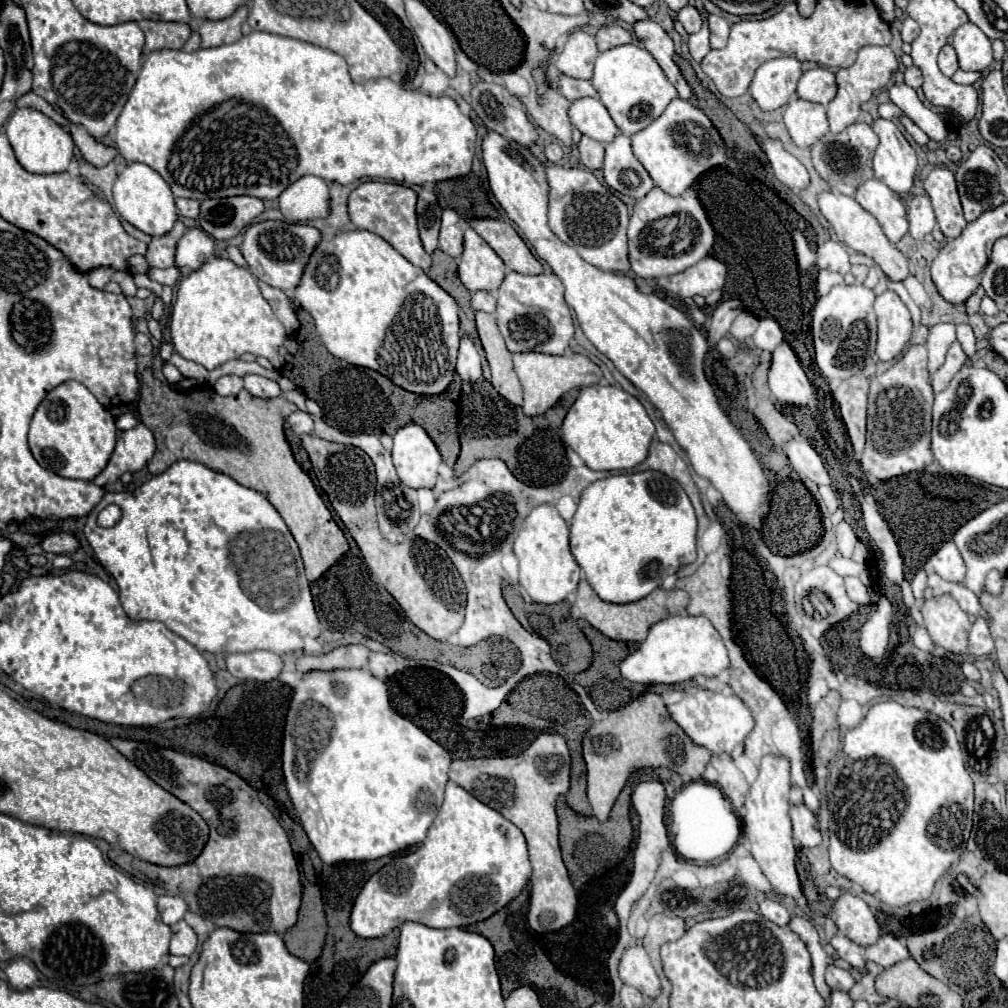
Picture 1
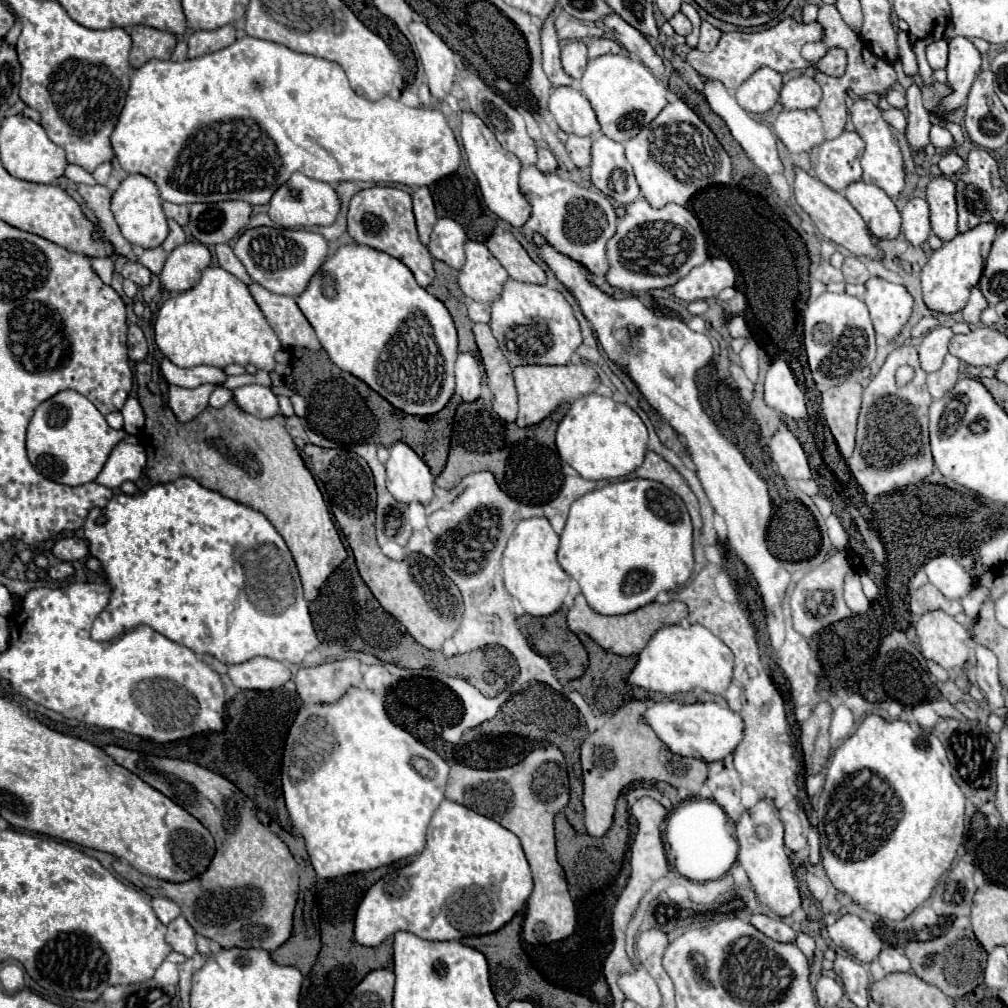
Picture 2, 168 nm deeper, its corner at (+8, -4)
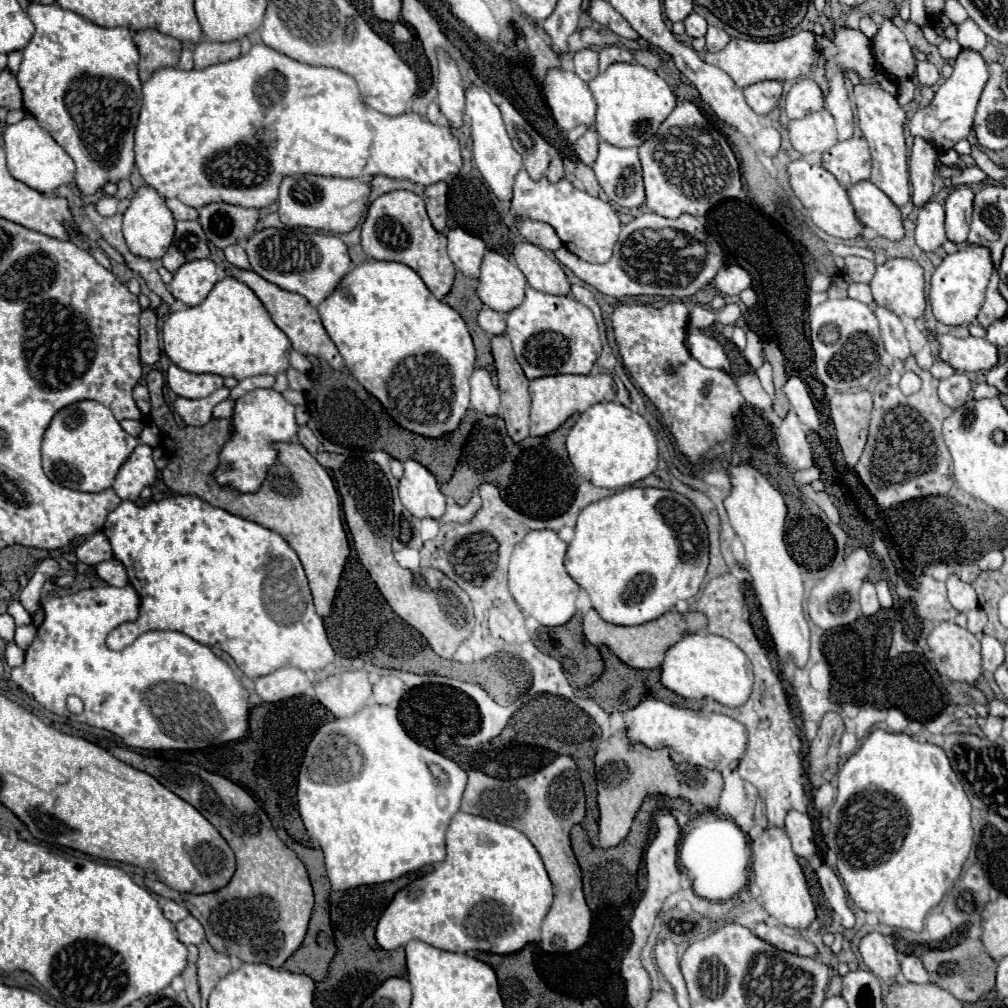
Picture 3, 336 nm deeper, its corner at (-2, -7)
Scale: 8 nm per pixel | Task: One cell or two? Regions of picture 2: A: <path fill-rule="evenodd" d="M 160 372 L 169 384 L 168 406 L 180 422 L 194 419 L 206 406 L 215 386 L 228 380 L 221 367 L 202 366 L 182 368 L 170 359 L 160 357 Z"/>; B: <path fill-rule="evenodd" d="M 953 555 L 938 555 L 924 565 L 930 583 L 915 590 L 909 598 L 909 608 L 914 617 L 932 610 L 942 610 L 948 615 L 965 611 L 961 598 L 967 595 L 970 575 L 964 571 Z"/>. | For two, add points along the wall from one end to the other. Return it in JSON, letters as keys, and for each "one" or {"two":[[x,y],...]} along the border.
{"A":{"two":[[215,385],[213,383],[205,383],[194,388],[178,386],[176,384],[169,386]]},"B":{"two":[[930,583],[946,597],[960,600]]}}

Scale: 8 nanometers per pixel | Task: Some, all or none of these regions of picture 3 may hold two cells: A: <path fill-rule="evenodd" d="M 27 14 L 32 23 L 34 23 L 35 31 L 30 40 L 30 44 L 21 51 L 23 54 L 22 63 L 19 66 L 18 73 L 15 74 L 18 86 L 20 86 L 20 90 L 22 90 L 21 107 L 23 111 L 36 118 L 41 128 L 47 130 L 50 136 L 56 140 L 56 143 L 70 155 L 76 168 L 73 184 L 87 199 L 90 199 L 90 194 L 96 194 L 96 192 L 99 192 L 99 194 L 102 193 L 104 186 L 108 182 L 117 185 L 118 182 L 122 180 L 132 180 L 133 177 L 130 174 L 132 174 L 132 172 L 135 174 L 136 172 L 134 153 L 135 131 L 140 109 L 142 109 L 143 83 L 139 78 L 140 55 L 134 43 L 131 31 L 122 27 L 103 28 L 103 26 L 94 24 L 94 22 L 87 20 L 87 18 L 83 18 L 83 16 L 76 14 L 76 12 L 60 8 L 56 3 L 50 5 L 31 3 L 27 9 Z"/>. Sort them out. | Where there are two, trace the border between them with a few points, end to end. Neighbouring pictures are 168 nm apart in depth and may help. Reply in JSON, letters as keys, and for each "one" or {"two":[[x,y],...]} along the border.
{"A":"one"}

